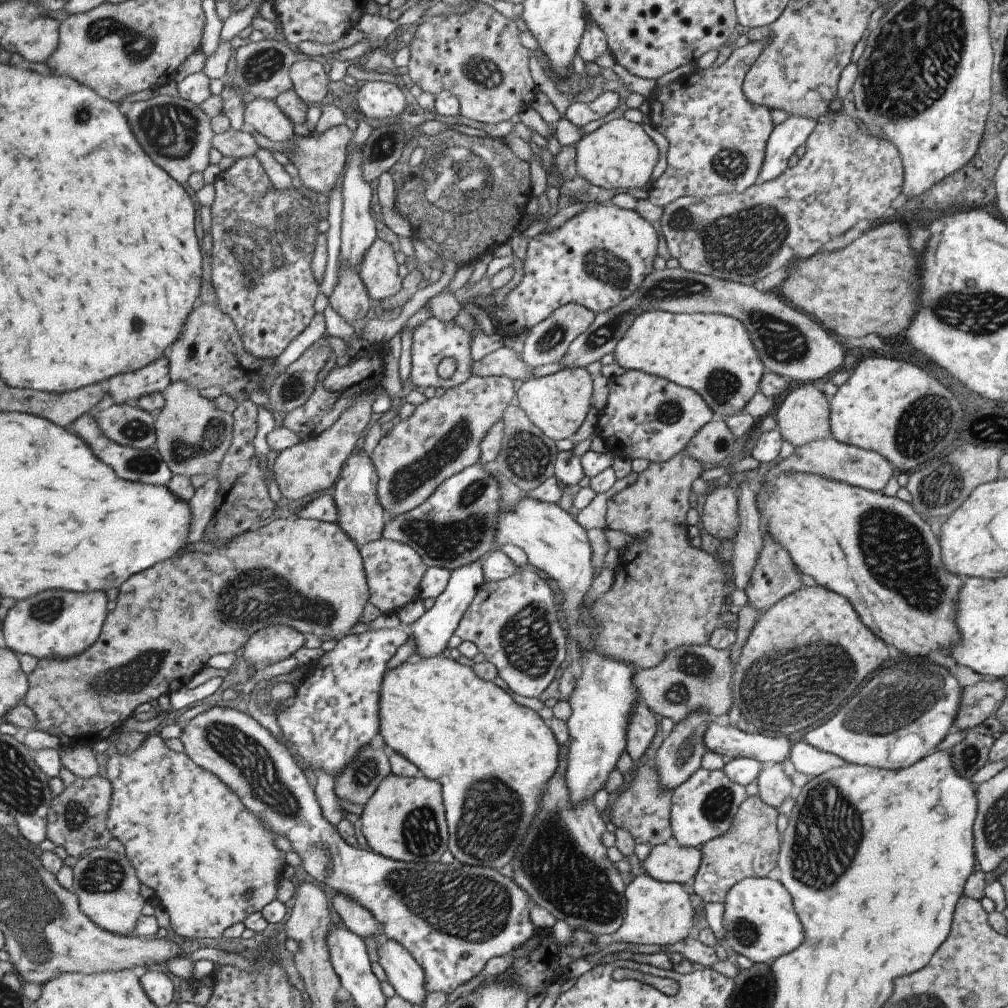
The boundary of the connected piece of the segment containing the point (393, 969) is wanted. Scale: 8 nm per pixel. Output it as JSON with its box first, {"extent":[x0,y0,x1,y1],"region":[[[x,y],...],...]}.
{"extent":[376,936,428,1007],"region":[[[383,936],[380,939],[381,942],[376,948],[377,962],[386,976],[386,981],[403,1000],[421,1007],[421,1002],[428,993],[423,988],[421,968],[403,946],[389,938],[384,939]]]}

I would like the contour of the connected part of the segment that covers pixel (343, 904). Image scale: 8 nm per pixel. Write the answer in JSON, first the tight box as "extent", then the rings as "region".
{"extent":[330,892,378,938],"region":[[[335,892],[330,901],[333,912],[339,916],[347,930],[361,938],[373,938],[377,934],[378,922],[369,914],[369,910],[359,906],[355,900]]]}

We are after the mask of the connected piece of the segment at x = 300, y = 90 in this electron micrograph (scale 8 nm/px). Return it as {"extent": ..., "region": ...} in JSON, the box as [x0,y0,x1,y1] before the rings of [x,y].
{"extent":[289,56,328,105],"region":[[[299,56],[291,64],[289,78],[293,92],[299,96],[299,100],[316,105],[321,104],[328,89],[326,72],[319,61],[311,60],[308,56]]]}

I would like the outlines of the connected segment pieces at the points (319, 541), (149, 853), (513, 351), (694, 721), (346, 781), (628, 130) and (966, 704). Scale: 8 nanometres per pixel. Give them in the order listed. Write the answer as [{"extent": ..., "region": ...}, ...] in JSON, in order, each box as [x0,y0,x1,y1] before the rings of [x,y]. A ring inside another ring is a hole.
[{"extent":[21,518,369,748],"region":[[[277,518],[269,521],[265,526],[259,526],[252,530],[247,530],[237,537],[233,537],[226,545],[219,548],[190,547],[186,551],[173,558],[167,558],[163,562],[154,564],[144,571],[130,576],[121,586],[115,599],[115,607],[105,615],[105,622],[101,627],[99,636],[89,648],[85,648],[81,654],[67,658],[67,660],[57,660],[57,658],[47,658],[36,662],[34,669],[27,675],[28,686],[25,696],[21,698],[21,703],[25,704],[35,716],[35,728],[46,732],[50,736],[55,736],[60,740],[63,747],[75,748],[79,746],[91,746],[92,743],[106,740],[120,725],[130,717],[133,710],[145,702],[157,700],[161,694],[173,696],[177,690],[185,685],[193,674],[197,673],[205,666],[205,662],[215,654],[223,652],[234,652],[245,644],[246,641],[259,629],[265,625],[282,623],[291,626],[299,633],[312,633],[315,636],[329,636],[338,638],[348,635],[351,628],[359,623],[359,618],[368,603],[369,590],[366,584],[365,572],[362,566],[361,556],[353,543],[334,523],[317,521],[314,519],[297,518]]]},{"extent":[105,734,285,938],"region":[[[148,734],[145,742],[135,748],[133,752],[125,752],[125,754],[117,754],[113,752],[106,761],[106,778],[109,780],[112,792],[110,794],[109,808],[107,810],[107,818],[105,818],[105,828],[109,830],[111,838],[119,841],[125,851],[127,860],[131,862],[133,870],[137,875],[137,880],[141,884],[145,884],[147,888],[151,888],[155,892],[155,899],[160,907],[167,913],[169,917],[169,927],[178,936],[185,938],[219,938],[225,928],[243,922],[251,912],[259,912],[263,906],[269,904],[275,898],[277,882],[285,863],[285,852],[279,850],[273,840],[276,835],[269,832],[267,828],[263,828],[263,824],[241,804],[241,800],[237,798],[237,794],[233,794],[229,790],[229,786],[225,786],[221,780],[206,770],[198,768],[191,760],[187,759],[185,753],[173,752],[165,746],[164,740],[158,735]]]},{"extent":[472,340,533,382],"region":[[[505,340],[503,346],[487,354],[481,361],[472,360],[472,375],[506,377],[512,382],[533,377],[533,368],[523,363],[519,352],[516,344]]]},{"extent":[655,710,711,790],"region":[[[693,710],[687,718],[683,718],[681,722],[675,722],[671,731],[668,732],[657,751],[655,752],[655,772],[659,776],[659,784],[665,790],[674,790],[681,782],[689,778],[700,765],[699,761],[703,756],[705,744],[703,744],[703,734],[708,723],[711,722],[709,714],[703,710]]]},{"extent":[331,743,389,806],"region":[[[380,743],[363,746],[339,776],[331,776],[333,792],[339,800],[364,806],[385,776],[389,776],[389,752]]]},{"extent":[574,117,659,189],"region":[[[623,117],[603,123],[574,145],[577,175],[603,189],[642,188],[659,160],[655,142],[645,134],[641,125]]]},{"extent":[953,678,1005,732],"region":[[[982,678],[963,688],[953,728],[969,732],[989,716],[993,717],[1005,696],[1005,683],[1001,679]]]}]

